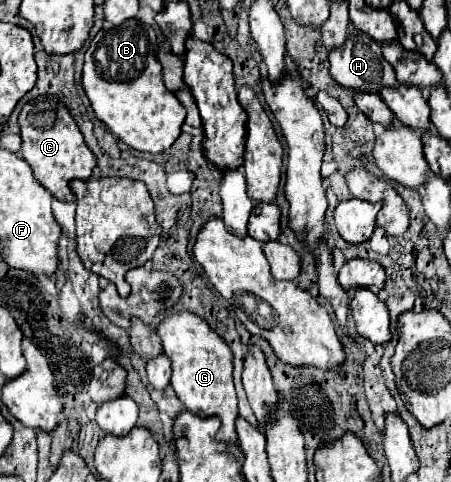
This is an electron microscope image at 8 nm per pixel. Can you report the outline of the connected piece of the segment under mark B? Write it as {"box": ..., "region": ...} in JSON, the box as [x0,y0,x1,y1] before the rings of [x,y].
{"box":[83,19,185,155],"region":[[[129,19],[109,31],[101,29],[85,53],[83,87],[97,119],[123,143],[131,145],[131,149],[155,155],[169,149],[181,135],[185,109],[163,85],[157,61],[157,37],[147,23]]]}

